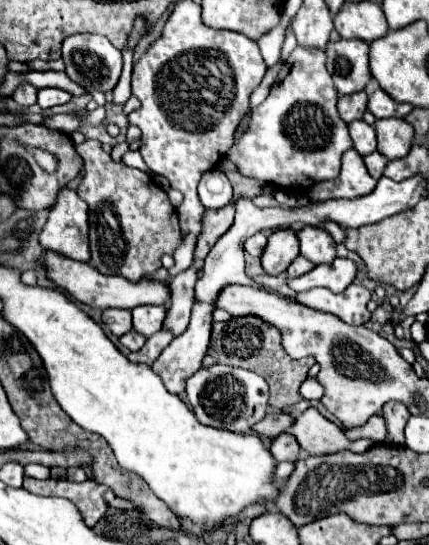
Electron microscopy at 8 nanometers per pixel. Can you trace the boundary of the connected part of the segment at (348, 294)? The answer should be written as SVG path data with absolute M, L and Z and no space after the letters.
M355 283L349 285L343 293L331 293L329 289L317 287L317 289L297 293L295 299L317 311L333 313L349 325L363 325L371 317L367 309L371 293L365 287L355 285Z

